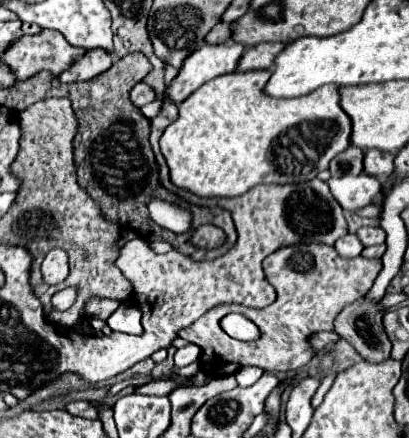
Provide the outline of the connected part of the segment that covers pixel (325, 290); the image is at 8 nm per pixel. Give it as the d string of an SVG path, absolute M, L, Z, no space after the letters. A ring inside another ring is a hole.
M311 243L311 245L283 247L281 251L271 253L263 261L265 277L277 291L277 299L271 305L263 309L249 309L235 303L219 305L207 311L207 315L199 317L191 327L179 331L179 337L201 347L201 365L205 371L209 367L213 375L229 375L243 365L257 365L265 371L279 371L279 373L297 371L313 357L313 351L307 343L309 335L317 331L333 331L333 323L325 321L331 321L331 317L335 321L335 313L339 315L343 307L363 297L373 287L381 267L383 267L381 259L367 259L367 257L345 259L329 245ZM233 311L249 317L259 327L261 337L255 341L239 341L229 337L221 329L219 321Z

